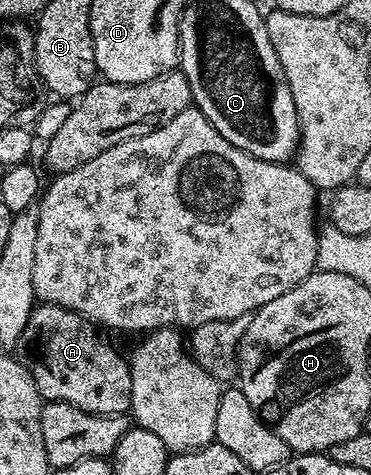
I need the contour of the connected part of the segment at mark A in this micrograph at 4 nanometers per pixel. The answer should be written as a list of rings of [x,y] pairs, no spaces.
[[[38,303],[35,306],[34,312],[28,317],[28,325],[24,325],[22,343],[30,343],[28,366],[32,381],[36,381],[36,389],[42,394],[43,400],[76,405],[76,409],[84,409],[84,413],[97,415],[124,415],[130,411],[132,373],[127,356],[122,356],[101,334],[105,335],[90,320],[60,305]]]

